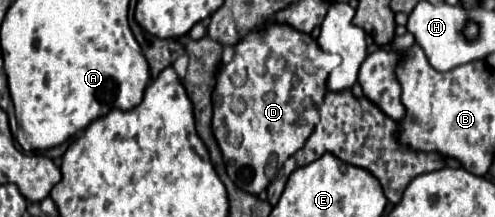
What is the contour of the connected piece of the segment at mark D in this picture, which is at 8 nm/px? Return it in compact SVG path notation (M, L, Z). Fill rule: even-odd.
M287 25L259 27L235 45L233 59L223 63L217 71L217 85L213 91L213 133L221 147L227 173L239 189L251 195L263 193L287 157L305 145L317 123L319 103L327 93L327 75L337 63L341 63L339 55L321 51L311 35L303 35Z

